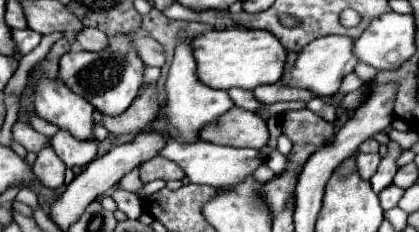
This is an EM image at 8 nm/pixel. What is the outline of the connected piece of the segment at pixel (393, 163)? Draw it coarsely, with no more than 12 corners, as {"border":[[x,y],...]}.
{"border":[[394,141],[387,144],[371,186],[375,192],[387,188],[397,172],[397,158],[403,148]]}

